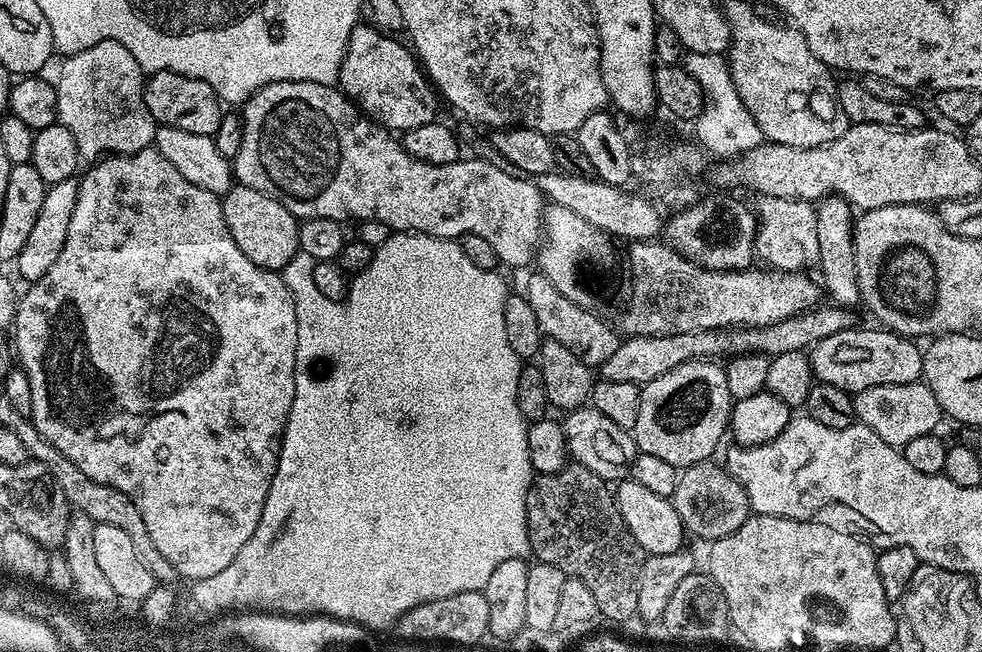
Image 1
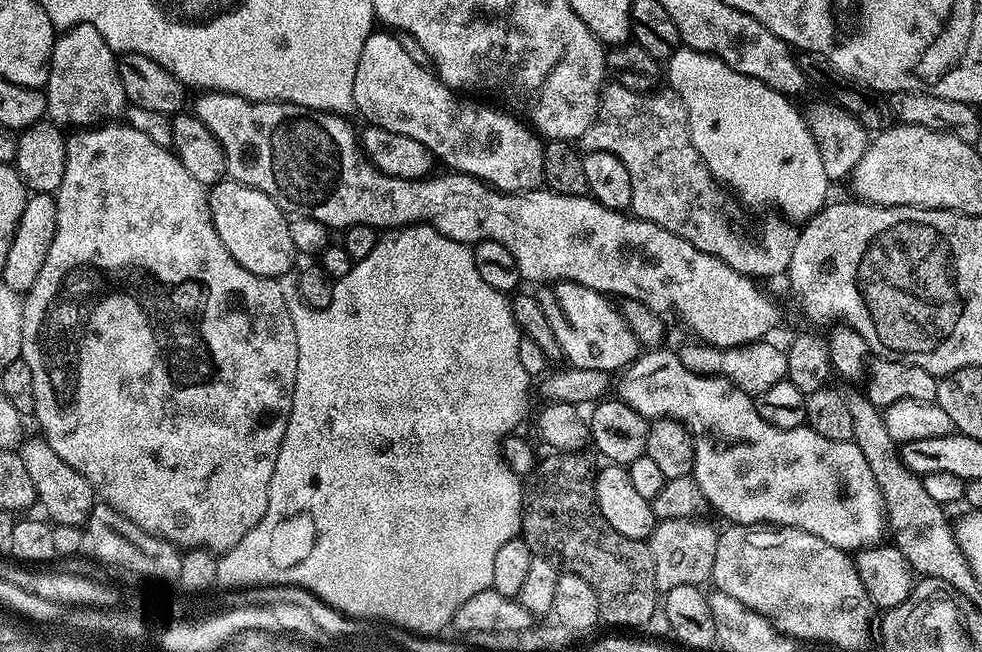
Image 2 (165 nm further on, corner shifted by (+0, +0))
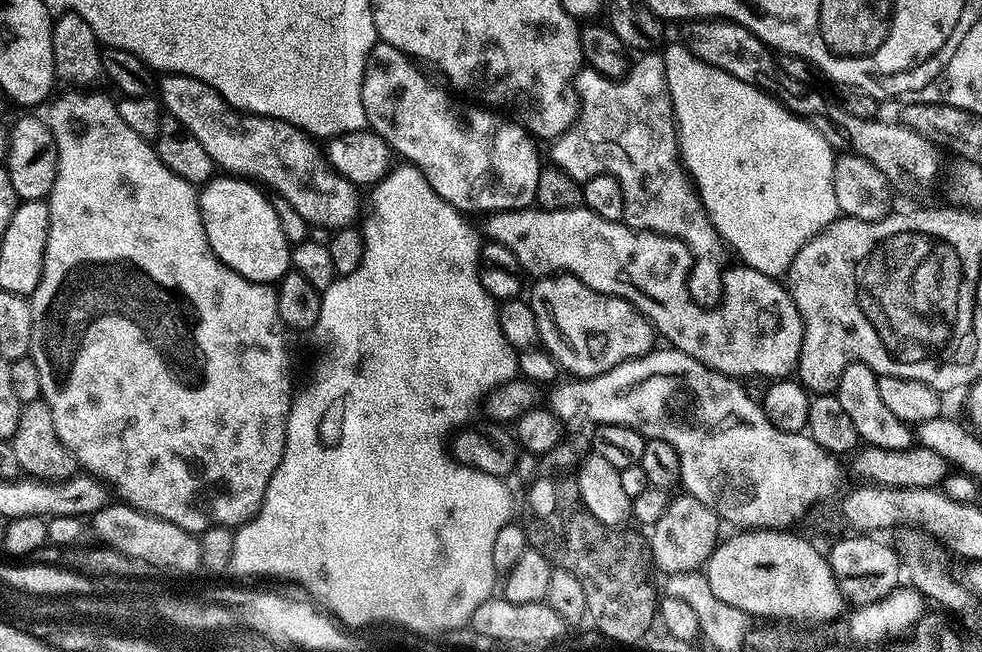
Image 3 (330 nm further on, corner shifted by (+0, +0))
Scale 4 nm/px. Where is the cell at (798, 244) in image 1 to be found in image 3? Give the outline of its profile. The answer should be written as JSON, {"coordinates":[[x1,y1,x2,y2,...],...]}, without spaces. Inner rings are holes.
{"coordinates":[[648,50,636,65,621,79,612,79,584,66,576,74,576,95,578,111,576,121,565,132,556,137,552,148,551,163,566,174,581,182,595,176,613,176,622,186,624,195,623,223,637,232,656,232,660,236,669,236,680,240,692,252,692,268,688,271,688,293,692,301,700,308,721,307,724,298,722,277,726,267,723,238,714,230,706,210,702,206,690,183,688,174,680,162,680,151,676,142,676,126,671,117,672,100,668,96,668,83,664,73,663,55]]}

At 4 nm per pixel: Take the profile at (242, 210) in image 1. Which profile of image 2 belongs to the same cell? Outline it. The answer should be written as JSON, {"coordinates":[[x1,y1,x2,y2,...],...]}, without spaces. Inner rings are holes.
{"coordinates":[[225,178,208,188,208,205,222,246,226,246,250,274,279,278,293,271,292,263,298,260,298,253,294,242,290,242,289,217,283,208,262,194,262,190]]}

